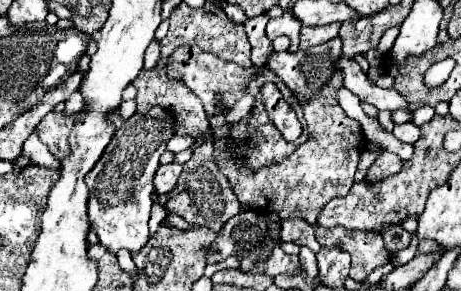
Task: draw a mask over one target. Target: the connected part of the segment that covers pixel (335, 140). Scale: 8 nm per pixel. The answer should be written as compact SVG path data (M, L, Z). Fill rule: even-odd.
M336 72L330 86L324 86L318 96L298 98L304 118L308 124L308 140L298 146L300 152L288 156L278 164L270 164L258 170L242 170L244 162L234 162L226 150L222 150L222 142L214 140L214 160L218 170L230 180L234 194L240 200L242 210L258 210L262 214L278 214L280 220L292 218L294 214L304 214L302 218L310 224L316 224L322 206L336 196L346 196L354 184L354 174L360 162L362 152L368 148L368 140L364 138L360 122L346 116L336 100L336 90L342 86L342 72ZM350 150L358 150L358 156Z

